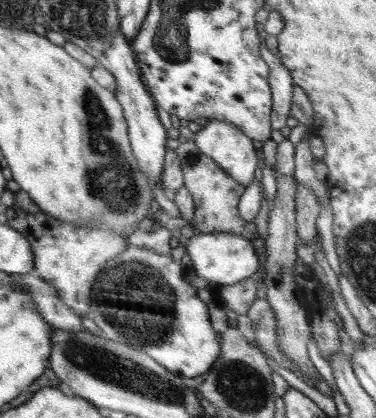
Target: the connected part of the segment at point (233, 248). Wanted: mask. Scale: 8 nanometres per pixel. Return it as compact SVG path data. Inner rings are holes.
M216 232L212 234L189 234L186 254L192 260L190 270L200 278L208 280L210 284L233 285L248 277L254 276L259 269L260 261L254 250L251 239L243 234Z

